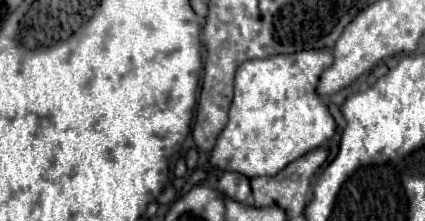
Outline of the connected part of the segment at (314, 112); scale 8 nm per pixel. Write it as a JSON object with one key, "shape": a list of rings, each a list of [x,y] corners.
{"shape":[[[303,50],[297,54],[279,54],[263,60],[247,60],[237,68],[235,74],[235,98],[229,108],[229,122],[223,132],[217,136],[217,142],[211,150],[209,164],[219,172],[237,172],[245,174],[249,180],[257,176],[275,176],[289,162],[301,158],[303,154],[315,150],[321,142],[329,140],[335,134],[335,122],[315,94],[317,80],[325,68],[333,64],[331,50]]]}

